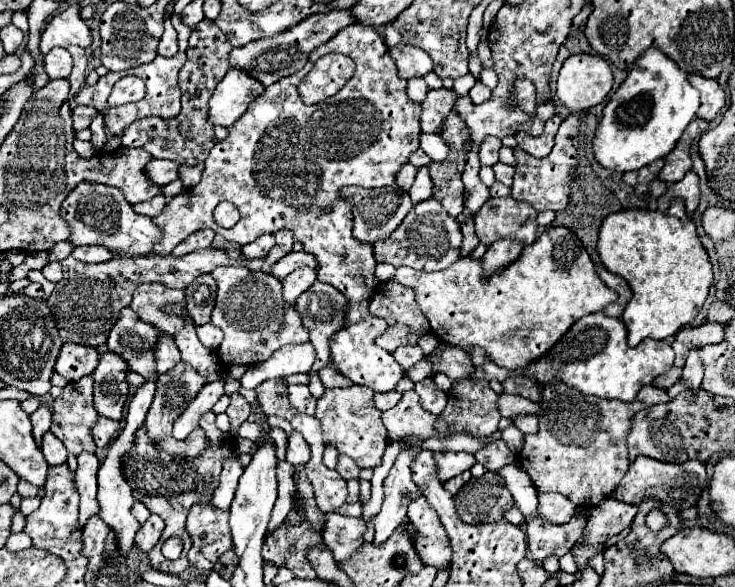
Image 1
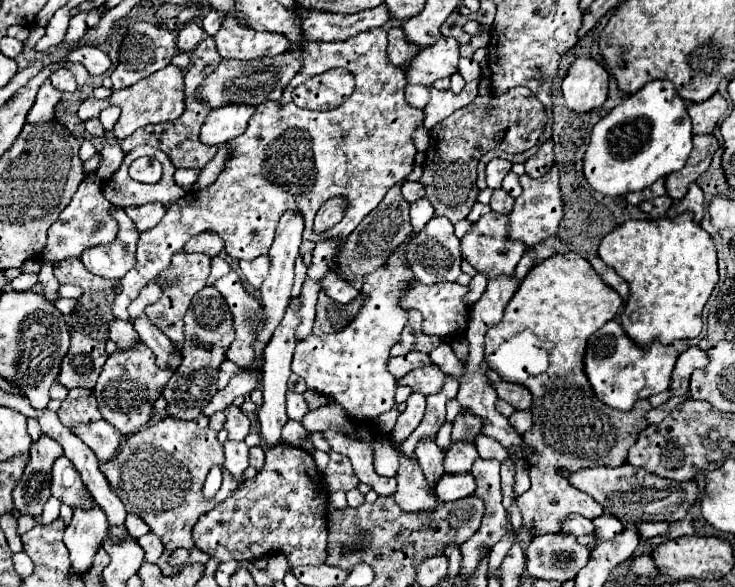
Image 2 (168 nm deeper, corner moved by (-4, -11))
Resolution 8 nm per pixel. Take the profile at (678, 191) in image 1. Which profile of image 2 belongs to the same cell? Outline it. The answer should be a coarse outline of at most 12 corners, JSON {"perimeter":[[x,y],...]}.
{"perimeter":[[695,182],[687,196],[673,204],[669,214],[693,212],[697,224],[703,218],[703,190]]}

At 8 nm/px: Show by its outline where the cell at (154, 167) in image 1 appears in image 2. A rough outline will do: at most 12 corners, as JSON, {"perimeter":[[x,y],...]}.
{"perimeter":[[177,170],[177,184],[193,188],[197,170]]}

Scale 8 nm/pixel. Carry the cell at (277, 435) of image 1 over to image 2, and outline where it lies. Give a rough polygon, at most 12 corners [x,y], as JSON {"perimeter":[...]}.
{"perimeter":[[279,442],[195,524],[219,562],[327,560],[329,490]]}

